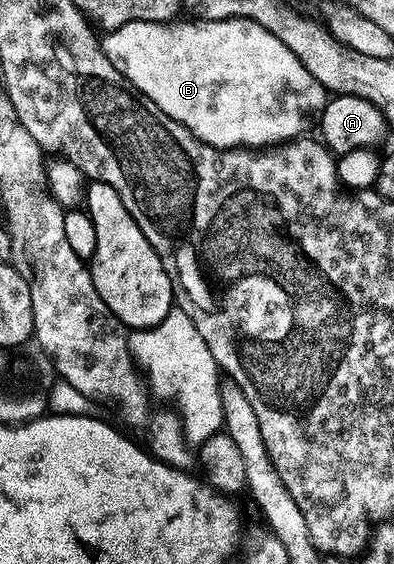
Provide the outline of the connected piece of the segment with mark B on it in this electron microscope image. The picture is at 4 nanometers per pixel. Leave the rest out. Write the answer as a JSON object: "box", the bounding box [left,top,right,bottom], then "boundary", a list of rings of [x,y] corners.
{"box":[100,17,324,149],"boundary":[[[229,17],[223,21],[182,20],[177,20],[175,23],[167,23],[165,21],[133,21],[132,23],[124,23],[119,29],[109,30],[105,34],[106,37],[103,36],[101,38],[100,44],[103,51],[108,55],[112,67],[116,67],[116,71],[126,74],[130,84],[135,89],[139,89],[148,99],[152,99],[152,103],[156,103],[156,107],[160,107],[160,111],[164,111],[164,115],[168,115],[180,122],[184,127],[188,127],[188,131],[195,133],[204,143],[208,143],[217,149],[269,147],[299,136],[305,130],[302,128],[305,127],[306,120],[313,113],[315,116],[321,110],[324,104],[324,90],[318,84],[318,80],[306,70],[304,63],[300,63],[300,59],[296,55],[292,55],[292,51],[288,51],[288,47],[284,47],[284,43],[280,43],[280,39],[276,39],[276,35],[272,35],[272,31],[260,27],[260,23],[249,21],[243,17]]]}

